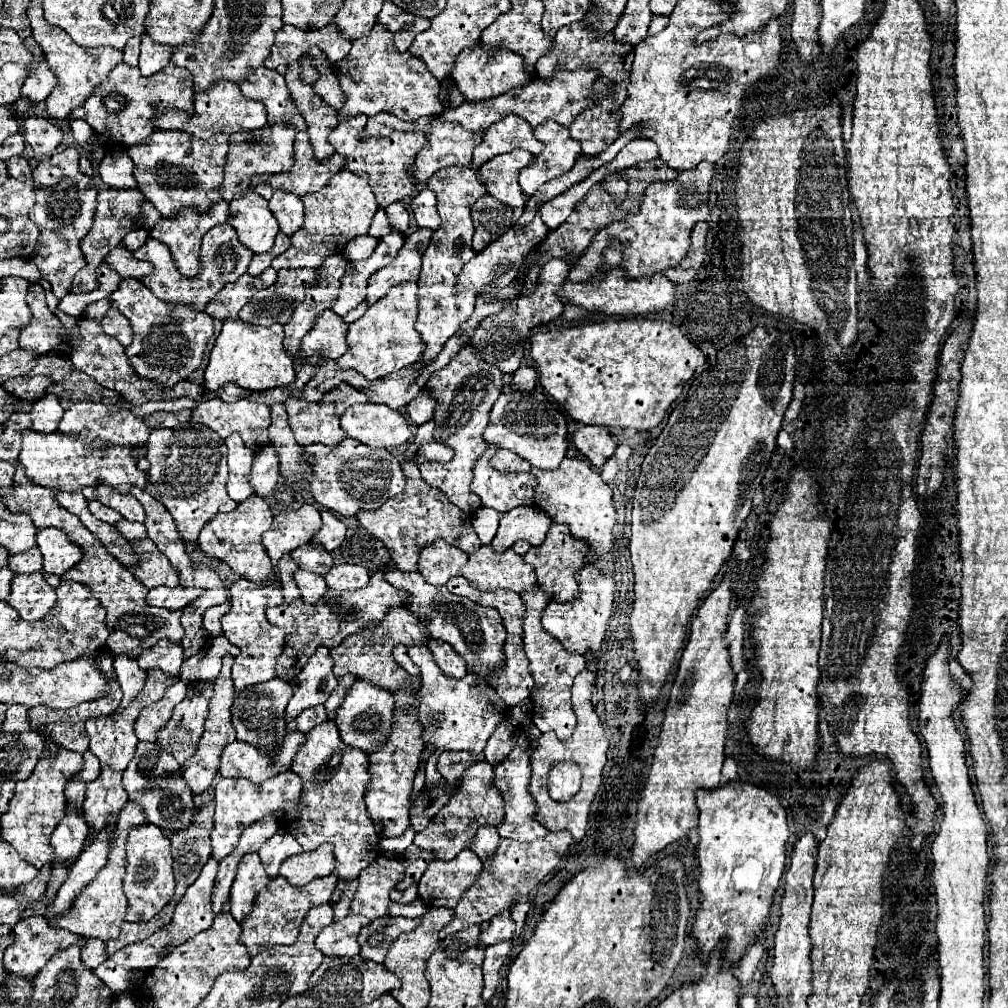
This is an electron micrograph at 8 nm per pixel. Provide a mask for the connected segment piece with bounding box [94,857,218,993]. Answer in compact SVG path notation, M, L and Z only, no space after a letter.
M210 857L210 861L204 865L200 877L194 881L194 885L188 887L186 895L184 895L184 897L180 899L180 903L176 905L172 923L166 925L166 929L160 929L158 933L150 935L150 937L144 939L144 941L138 941L138 943L132 943L132 945L122 947L122 949L116 951L114 955L110 955L98 969L94 969L94 973L98 971L98 977L100 977L114 993L126 991L126 989L130 989L130 987L136 983L136 975L138 975L140 971L150 971L150 969L154 969L154 965L158 965L158 961L164 959L166 953L170 953L170 949L186 943L188 939L196 937L200 931L210 929L210 927L212 927L212 921L214 921L214 911L212 911L212 907L210 907L210 893L212 893L212 887L214 887L216 871L218 871L218 861L216 861L214 857Z

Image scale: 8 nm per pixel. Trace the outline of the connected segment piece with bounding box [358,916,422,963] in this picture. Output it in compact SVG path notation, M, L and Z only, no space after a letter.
M382 917L366 925L358 933L360 943L360 957L364 961L382 963L390 943L400 934L412 931L422 923L422 918L410 919L406 917Z

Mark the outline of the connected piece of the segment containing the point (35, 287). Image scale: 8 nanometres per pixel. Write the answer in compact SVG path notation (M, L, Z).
M40 283L30 285L26 305L29 306L33 317L20 331L20 347L34 349L38 355L44 355L54 349L67 332L62 329L61 321L48 309Z

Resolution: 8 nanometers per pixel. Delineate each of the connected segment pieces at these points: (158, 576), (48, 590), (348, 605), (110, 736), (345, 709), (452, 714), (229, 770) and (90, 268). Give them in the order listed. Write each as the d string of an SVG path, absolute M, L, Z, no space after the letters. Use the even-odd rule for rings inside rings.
M132 539L130 541L132 551L138 555L138 565L130 569L134 577L144 583L148 589L166 585L166 587L176 587L178 585L178 573L174 573L174 567L166 557L158 551L158 547L148 539Z
M42 573L14 575L12 577L12 585L10 585L10 595L6 597L6 603L10 607L14 607L24 621L40 621L56 605L56 591L46 583L46 579L44 579Z
M384 569L376 571L370 577L370 583L362 589L350 591L350 593L334 593L332 589L326 591L326 595L310 605L304 603L302 599L292 601L292 603L282 603L280 607L268 609L268 623L276 625L276 627L284 627L286 631L286 649L282 651L282 655L278 657L276 663L276 675L284 681L288 681L292 675L298 675L302 665L308 661L308 657L320 647L328 647L334 649L338 647L348 635L368 627L368 625L376 625L378 621L382 621L382 617L386 615L386 611L390 609L390 605L402 605L406 593L398 593L386 579L384 579Z
M150 669L144 689L134 697L134 701L128 707L124 707L122 711L112 713L112 715L90 717L86 721L86 731L90 735L90 751L100 759L102 773L94 783L86 785L86 799L84 799L82 809L84 809L84 819L90 825L90 833L88 833L86 841L84 841L84 847L88 847L94 841L98 831L102 831L108 825L114 825L118 821L118 813L124 807L124 803L128 801L128 793L126 793L126 789L122 785L122 773L126 771L130 759L136 753L136 745L138 745L138 739L134 735L134 721L136 721L140 709L146 707L146 705L156 703L158 699L162 699L166 687L170 687L174 681L176 681L176 677L170 677L170 675L162 673L160 669Z
M358 677L354 681L354 685L350 687L350 691L346 693L340 707L336 709L334 723L338 725L340 739L346 745L366 751L370 747L374 749L374 745L378 745L378 741L386 735L386 729L390 727L392 717L394 717L394 701L390 701L390 693L386 693L386 689Z
M410 647L408 651L410 659L420 667L422 673L422 705L418 709L418 721L422 721L422 727L426 733L422 739L426 745L444 747L452 751L468 751L468 753L480 753L486 747L486 741L494 733L496 725L502 721L502 699L498 693L494 693L486 681L480 677L474 677L468 673L464 681L452 679L444 675L444 671L436 665L432 653L428 647ZM482 685L482 691L480 691ZM498 715L498 717L496 717Z
M290 731L286 735L286 741L284 741L278 757L274 759L274 763L270 763L270 759L262 757L258 753L258 749L254 749L252 745L234 741L224 749L224 753L220 757L220 769L218 769L220 777L232 777L232 779L242 777L252 783L262 783L270 777L276 777L290 765L290 761L294 759L294 753L298 751L298 745L302 745L302 741L304 741L304 733Z
M104 189L98 191L98 207L96 207L96 215L94 215L94 225L90 229L90 233L82 239L82 253L86 257L86 267L82 271L78 271L78 275L72 281L72 289L70 293L90 293L98 287L98 279L96 279L96 269L98 265L104 261L104 257L120 245L120 241L124 239L126 233L144 227L142 223L142 203L146 201L146 197L138 191L138 189Z

